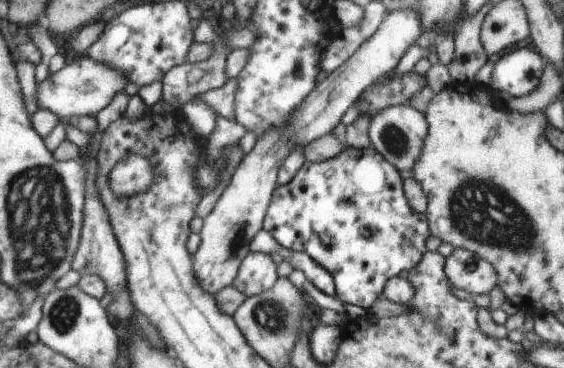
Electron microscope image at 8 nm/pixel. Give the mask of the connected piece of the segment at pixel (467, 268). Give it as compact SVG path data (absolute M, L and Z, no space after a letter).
M454 248L446 258L445 275L456 289L463 289L474 297L488 294L495 287L497 275L488 260L463 248Z

